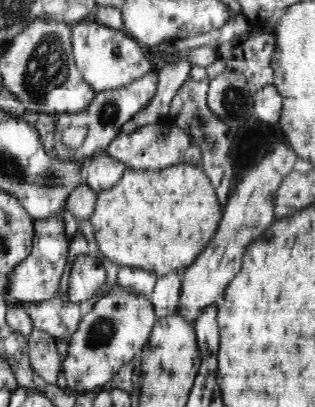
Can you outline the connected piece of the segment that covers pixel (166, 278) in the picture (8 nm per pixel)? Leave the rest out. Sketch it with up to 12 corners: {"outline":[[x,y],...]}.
{"outline":[[181,273],[158,276],[149,300],[157,318],[178,314]]}

